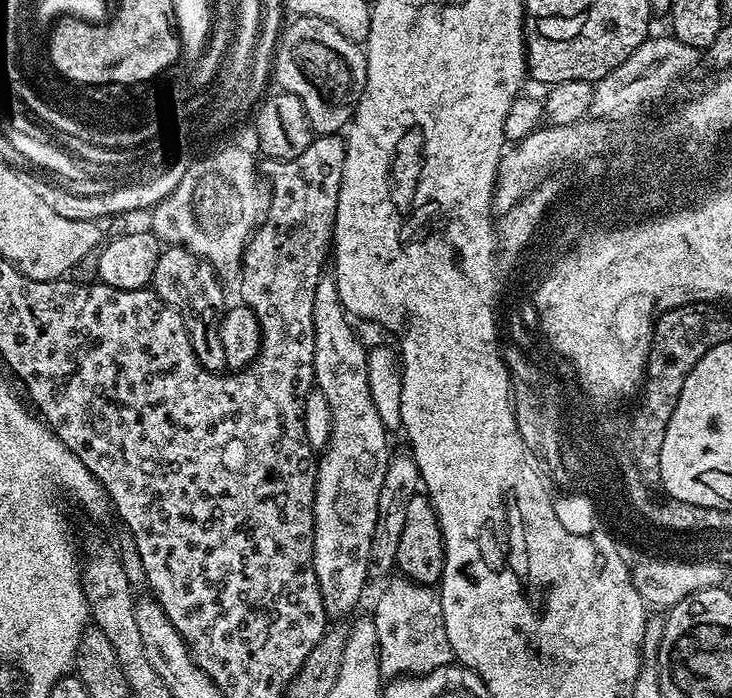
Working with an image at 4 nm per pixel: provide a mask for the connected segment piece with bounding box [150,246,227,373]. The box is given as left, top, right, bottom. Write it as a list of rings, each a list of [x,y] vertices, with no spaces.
[[[168,246],[161,251],[154,266],[150,288],[156,293],[161,305],[169,304],[180,315],[180,320],[188,331],[188,340],[192,343],[192,352],[196,355],[195,363],[208,372],[223,373],[227,360],[222,348],[220,322],[226,303],[224,304],[224,288],[216,281],[216,276],[217,269],[208,261],[185,248]]]

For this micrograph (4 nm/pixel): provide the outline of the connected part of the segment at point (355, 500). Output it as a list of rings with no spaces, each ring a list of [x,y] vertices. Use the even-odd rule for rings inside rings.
[[[335,275],[321,276],[318,290],[314,290],[312,317],[314,318],[314,374],[316,375],[314,384],[322,390],[322,394],[326,394],[326,402],[330,402],[332,419],[331,436],[317,463],[312,564],[315,566],[315,576],[318,578],[327,616],[331,621],[338,622],[340,621],[338,619],[357,606],[366,584],[368,585],[367,564],[377,522],[378,498],[392,457],[392,450],[388,446],[389,433],[384,427],[384,419],[378,414],[378,406],[374,406],[374,398],[370,394],[369,349],[361,342],[359,331],[354,324],[352,328],[353,321],[350,319],[350,313],[344,309],[338,298]]]

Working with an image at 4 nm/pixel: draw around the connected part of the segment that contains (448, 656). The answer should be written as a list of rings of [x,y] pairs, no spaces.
[[[407,578],[399,579],[394,581],[376,600],[374,619],[380,647],[380,671],[388,678],[425,676],[430,670],[438,670],[442,666],[453,663],[454,660],[450,638],[446,638],[446,622],[442,618],[440,594],[435,587],[418,584]]]

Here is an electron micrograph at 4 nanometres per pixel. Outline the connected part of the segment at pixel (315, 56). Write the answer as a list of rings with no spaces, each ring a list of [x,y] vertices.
[[[296,16],[293,21],[281,31],[275,47],[274,80],[283,91],[291,92],[302,102],[313,133],[339,133],[351,125],[356,107],[364,97],[368,81],[365,49],[322,18]]]

